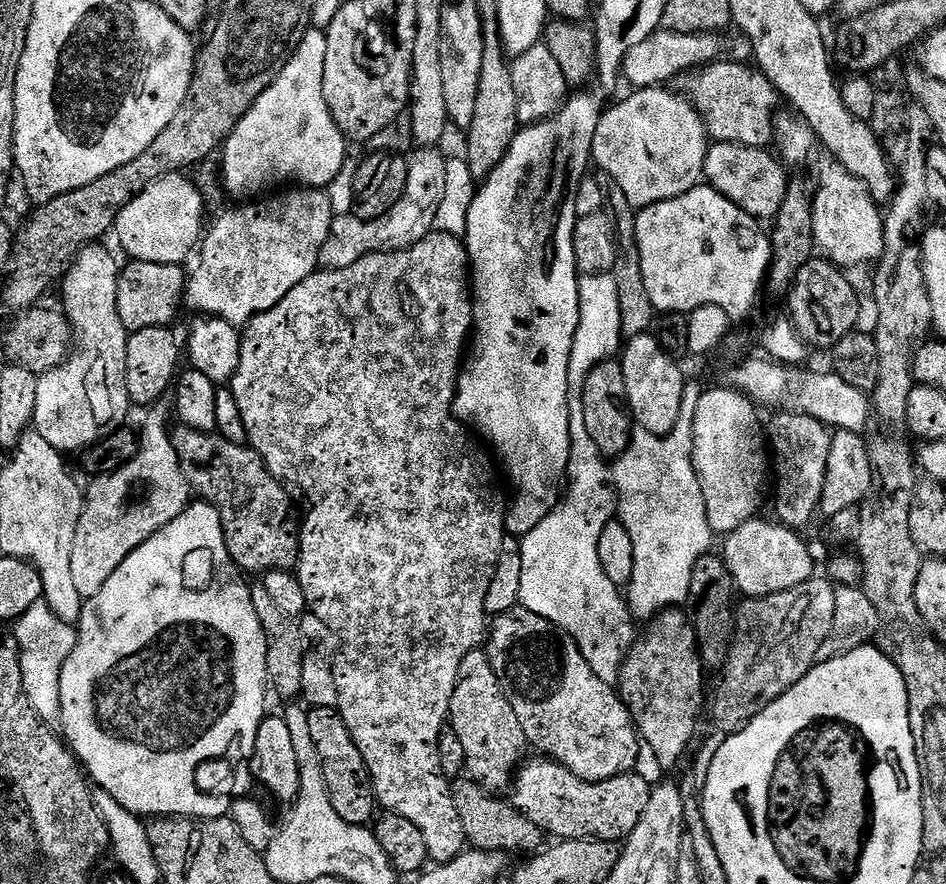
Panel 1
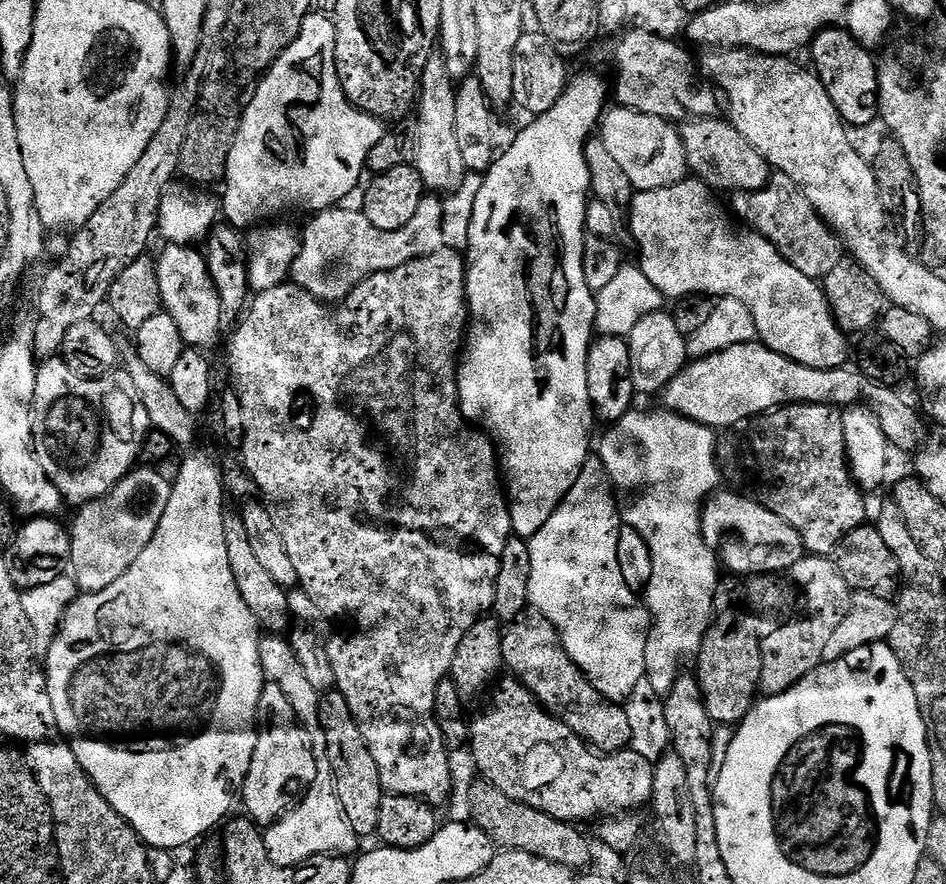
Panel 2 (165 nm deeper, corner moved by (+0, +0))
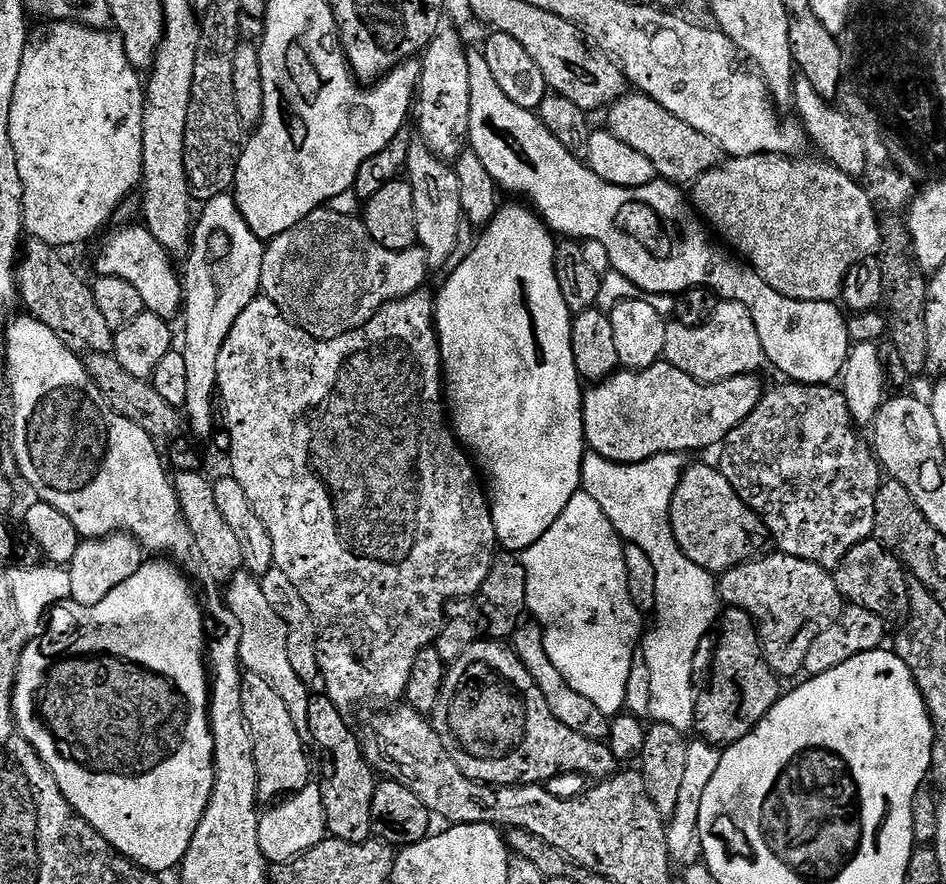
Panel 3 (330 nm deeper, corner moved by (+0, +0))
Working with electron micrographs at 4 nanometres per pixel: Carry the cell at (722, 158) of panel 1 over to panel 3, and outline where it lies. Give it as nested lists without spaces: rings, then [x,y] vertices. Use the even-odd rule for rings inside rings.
[[[625,95],[607,109],[606,115],[607,127],[618,139],[634,146],[634,150],[646,154],[646,158],[654,162],[657,177],[669,182],[694,182],[701,173],[721,163],[722,153],[714,138],[694,130],[694,126],[686,126],[686,122],[674,118],[670,110],[658,106],[658,102],[654,102],[649,96]]]

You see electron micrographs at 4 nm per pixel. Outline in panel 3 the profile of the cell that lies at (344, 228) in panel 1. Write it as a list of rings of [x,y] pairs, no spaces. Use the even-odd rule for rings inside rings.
[[[321,206],[315,212],[311,212],[305,220],[295,224],[290,230],[286,230],[286,234],[275,236],[273,240],[267,241],[264,257],[262,258],[262,278],[260,279],[260,291],[270,302],[274,302],[274,306],[278,306],[278,310],[291,324],[297,324],[302,330],[306,330],[306,334],[310,334],[319,340],[333,340],[347,332],[353,332],[355,328],[361,326],[368,320],[369,313],[374,313],[381,308],[386,301],[400,300],[403,296],[408,296],[411,292],[419,292],[425,287],[424,279],[430,275],[428,267],[428,255],[424,253],[423,248],[413,246],[402,250],[386,250],[386,246],[378,246],[378,242],[374,242],[374,238],[370,238],[370,234],[366,230],[363,219],[357,218],[355,215],[347,216],[342,213],[334,213],[328,206]],[[364,304],[368,304],[365,312],[360,312],[364,308]]]

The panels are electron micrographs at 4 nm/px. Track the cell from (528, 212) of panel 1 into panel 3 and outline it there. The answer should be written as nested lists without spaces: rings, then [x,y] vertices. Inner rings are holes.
[[[520,202],[505,203],[497,207],[492,220],[483,225],[484,232],[475,237],[475,244],[460,266],[447,273],[444,285],[434,296],[434,323],[436,325],[436,342],[440,346],[440,367],[442,369],[442,396],[446,401],[446,412],[450,417],[450,427],[461,445],[474,457],[479,471],[486,477],[486,492],[492,505],[492,521],[496,539],[501,549],[509,553],[520,554],[525,548],[534,546],[554,522],[558,514],[566,510],[566,502],[581,491],[582,462],[586,451],[584,438],[584,394],[582,381],[574,366],[574,350],[570,342],[573,313],[568,309],[568,300],[560,285],[560,275],[556,272],[557,237],[551,228],[536,215],[531,207]]]

